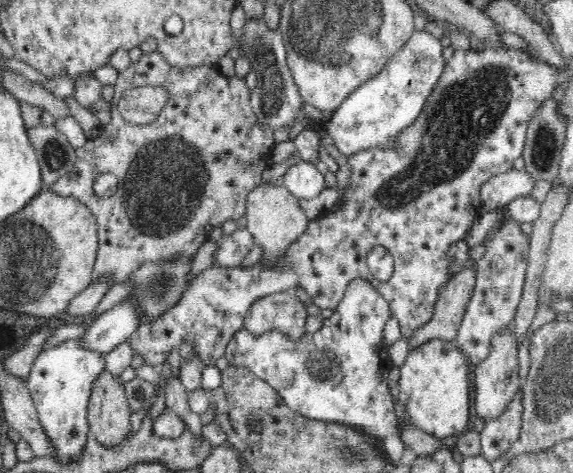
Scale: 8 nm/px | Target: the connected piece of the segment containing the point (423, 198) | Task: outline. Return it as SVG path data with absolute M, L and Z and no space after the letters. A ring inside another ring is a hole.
M489 46L482 52L476 50L475 47L465 50L455 50L446 63L442 77L434 83L433 89L429 91L429 97L426 98L421 113L417 115L417 118L415 118L409 126L405 126L392 137L392 144L390 146L362 148L350 155L348 158L350 180L344 188L337 189L338 201L334 206L335 209L331 209L330 215L312 220L309 223L309 228L305 230L305 233L301 233L301 235L297 237L297 241L293 242L288 249L285 250L286 253L283 252L271 263L261 261L249 268L242 268L241 266L227 268L213 265L212 268L201 272L196 279L193 280L188 291L183 293L181 301L179 301L173 309L169 310L168 313L165 313L165 317L160 323L143 324L133 331L127 341L131 346L132 352L134 355L141 355L145 364L151 365L154 369L159 370L160 366L167 361L167 357L171 355L173 349L179 349L183 341L192 341L194 353L196 353L196 356L201 360L201 363L205 366L215 366L217 359L219 359L221 355L224 355L229 340L237 331L244 328L245 314L250 308L250 305L253 305L255 299L265 297L266 294L294 291L297 287L303 287L315 305L319 306L325 313L330 313L338 306L350 281L353 281L354 278L367 278L367 280L383 294L384 298L388 300L393 315L397 317L397 321L400 325L401 338L391 346L388 346L388 356L393 365L403 365L407 354L410 352L409 339L411 339L411 335L415 333L417 327L421 327L421 325L425 325L425 323L431 321L433 311L435 311L437 295L439 295L441 287L443 287L445 283L449 283L453 277L449 274L449 267L451 267L451 263L453 263L453 259L451 255L449 255L449 247L455 245L457 241L465 239L469 227L475 223L478 213L483 209L481 196L479 196L481 185L493 177L493 175L505 173L513 169L513 161L522 156L526 137L526 123L529 122L530 115L533 111L533 101L541 101L541 97L545 97L545 93L549 93L549 85L553 85L553 81L557 81L557 77L553 77L553 73L549 73L549 69L545 69L545 65L533 65L533 61L525 61L524 53L515 50L515 48L507 49L505 46L493 48L493 46ZM375 247L383 247L393 256L393 275L391 275L387 281L379 281L377 277L373 277L368 270L368 253Z

